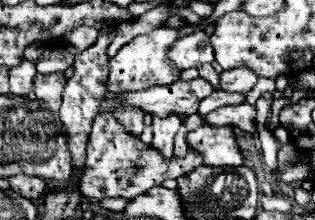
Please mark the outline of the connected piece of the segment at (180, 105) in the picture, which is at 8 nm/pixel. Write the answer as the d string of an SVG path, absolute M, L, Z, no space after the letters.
M198 77L198 79L192 79L192 81L186 81L186 83L180 83L180 79L176 83L170 83L168 87L150 87L148 91L136 91L136 93L106 93L102 97L102 103L100 103L100 111L102 113L114 113L118 107L140 107L144 113L148 115L194 115L198 113L198 103L208 97L212 93L212 85Z

